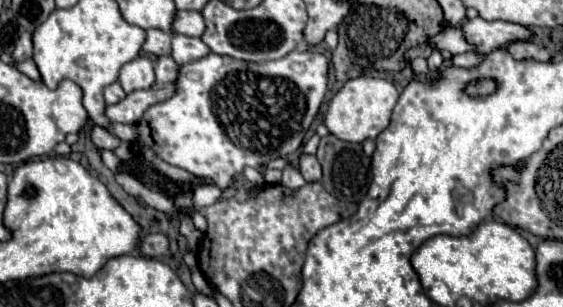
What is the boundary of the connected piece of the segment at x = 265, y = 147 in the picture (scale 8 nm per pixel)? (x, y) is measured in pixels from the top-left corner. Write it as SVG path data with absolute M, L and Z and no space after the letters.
M292 50L292 54L286 54L284 58L280 58L276 62L240 62L236 58L224 58L220 54L208 54L208 56L204 56L204 58L196 60L196 62L180 66L180 78L178 78L178 90L176 90L176 94L172 98L164 100L164 102L156 104L156 106L150 106L146 110L144 118L138 122L140 142L136 146L140 150L140 144L144 144L144 146L152 148L168 164L184 168L190 174L194 174L198 178L204 178L208 182L214 182L216 186L224 188L224 186L228 186L232 182L232 178L236 178L236 174L242 174L244 166L262 168L262 166L266 166L274 158L288 158L290 154L298 152L298 148L300 148L300 144L304 140L304 134L308 132L314 116L320 110L320 104L324 100L326 88L328 88L328 58L322 52L316 52L316 50Z

